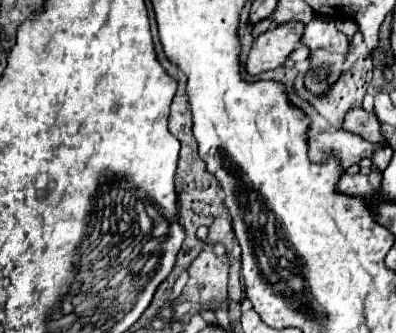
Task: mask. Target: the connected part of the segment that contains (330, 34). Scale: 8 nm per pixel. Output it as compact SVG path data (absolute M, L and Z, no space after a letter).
M315 16L303 32L303 42L309 46L311 52L315 50L329 50L335 54L349 54L349 38L337 30L333 18Z

